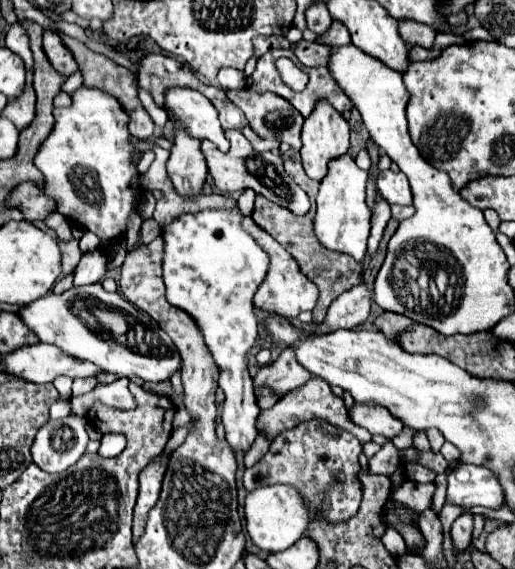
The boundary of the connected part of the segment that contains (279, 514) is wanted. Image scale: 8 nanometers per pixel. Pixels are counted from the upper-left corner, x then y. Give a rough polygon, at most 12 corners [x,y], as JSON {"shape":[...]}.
{"shape":[[295,487],[247,493],[245,521],[263,551],[303,537],[307,507]]}

